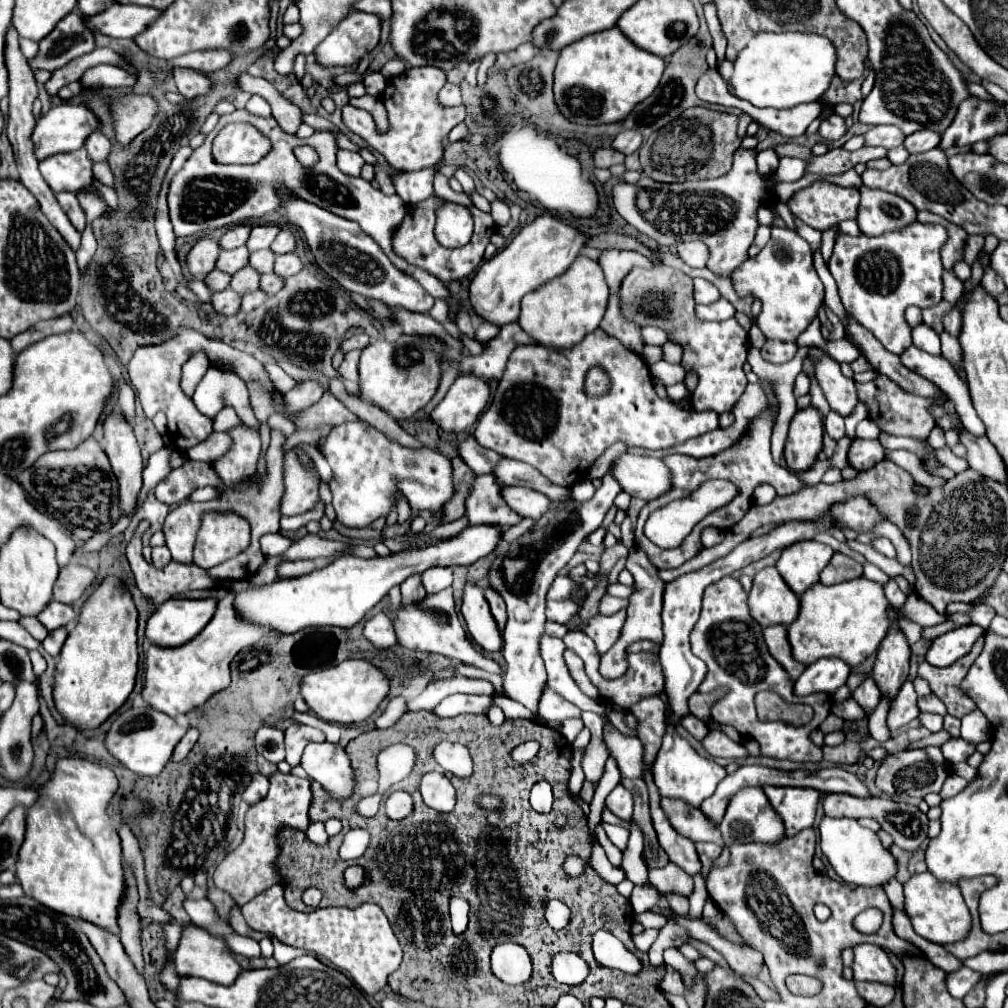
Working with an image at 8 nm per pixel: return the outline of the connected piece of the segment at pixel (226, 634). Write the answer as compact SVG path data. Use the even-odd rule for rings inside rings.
M230 591L220 601L212 621L204 627L204 631L200 631L200 635L186 645L170 649L150 645L146 655L146 683L142 689L142 697L154 709L176 717L204 705L214 693L230 685L230 661L234 659L234 655L250 643L258 643L270 631L268 627L244 621L234 609L234 597L236 593Z

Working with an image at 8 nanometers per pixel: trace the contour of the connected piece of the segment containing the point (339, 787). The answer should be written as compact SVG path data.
M328 741L308 745L302 755L302 767L314 781L320 781L336 801L344 801L352 795L354 773L340 745Z

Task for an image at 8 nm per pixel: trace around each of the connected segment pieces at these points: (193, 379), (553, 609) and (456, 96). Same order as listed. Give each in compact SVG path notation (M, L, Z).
M204 351L194 353L194 355L184 363L184 367L182 367L182 377L180 377L180 387L182 387L184 395L192 397L198 381L204 377L204 373L206 373L208 367L210 367L210 361L208 361L208 357L206 357Z
M564 599L564 601L548 601L546 603L546 617L560 625L568 625L576 613L580 613L582 601Z
M446 83L440 93L438 93L438 103L444 105L444 107L454 107L454 105L460 105L462 99L460 99L460 87L458 85L452 85L452 83Z

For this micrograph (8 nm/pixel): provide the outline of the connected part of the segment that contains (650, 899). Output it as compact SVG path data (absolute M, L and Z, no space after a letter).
M646 885L646 887L634 887L632 895L630 895L630 903L632 903L632 909L634 913L644 913L648 911L656 901L658 901L658 895L656 889L652 889L652 885Z

